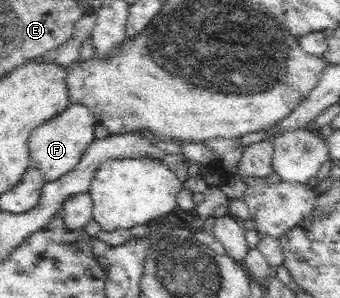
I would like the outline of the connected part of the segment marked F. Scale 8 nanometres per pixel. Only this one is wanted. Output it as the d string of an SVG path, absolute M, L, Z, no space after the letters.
M76 103L66 106L56 117L31 131L27 143L30 161L36 164L45 183L57 181L80 164L87 148L95 140L93 130L96 125L92 112L83 104Z

